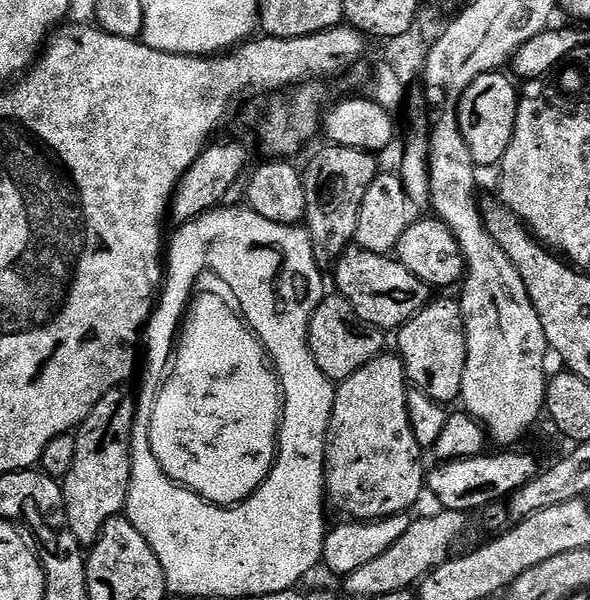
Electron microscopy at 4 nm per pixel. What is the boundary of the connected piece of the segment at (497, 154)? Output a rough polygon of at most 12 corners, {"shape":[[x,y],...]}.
{"shape":[[487,73],[459,96],[474,164],[500,164],[515,133],[519,87]]}

